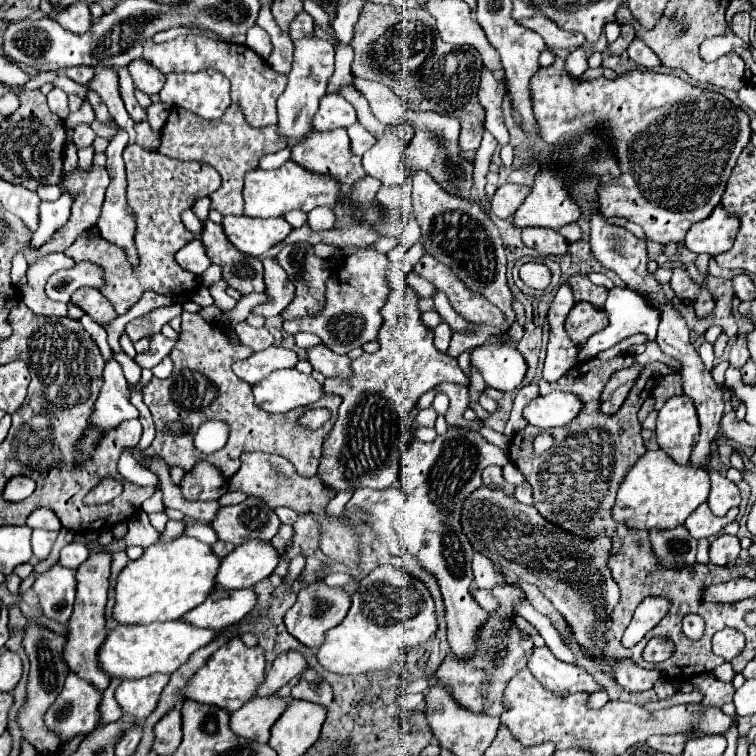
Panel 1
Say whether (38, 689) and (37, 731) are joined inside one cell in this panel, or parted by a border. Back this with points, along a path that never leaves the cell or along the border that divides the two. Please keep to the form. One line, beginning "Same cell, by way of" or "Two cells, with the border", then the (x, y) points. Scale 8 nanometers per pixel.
Same cell, by way of (34, 710)

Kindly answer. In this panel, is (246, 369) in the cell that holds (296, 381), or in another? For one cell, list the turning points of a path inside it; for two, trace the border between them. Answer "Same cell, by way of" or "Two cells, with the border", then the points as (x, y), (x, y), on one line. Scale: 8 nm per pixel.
Two cells, with the border (253, 385), (258, 384), (267, 376), (272, 375), (273, 372), (281, 371), (282, 369), (295, 368)

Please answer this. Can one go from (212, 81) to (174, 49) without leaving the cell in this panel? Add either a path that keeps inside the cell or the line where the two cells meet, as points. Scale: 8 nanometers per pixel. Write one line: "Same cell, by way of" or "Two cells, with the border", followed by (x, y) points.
Two cells, with the border (166, 75), (170, 73), (195, 73), (205, 71), (206, 69), (218, 70), (230, 82), (232, 103)

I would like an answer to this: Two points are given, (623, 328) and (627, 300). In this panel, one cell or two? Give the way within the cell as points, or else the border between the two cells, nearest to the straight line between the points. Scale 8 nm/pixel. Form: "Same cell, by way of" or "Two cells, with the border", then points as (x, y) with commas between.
Same cell, by way of (626, 314)

